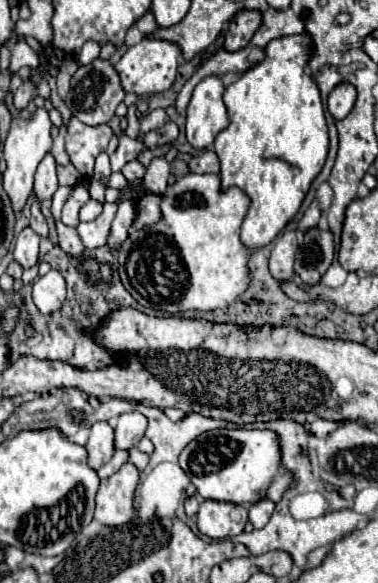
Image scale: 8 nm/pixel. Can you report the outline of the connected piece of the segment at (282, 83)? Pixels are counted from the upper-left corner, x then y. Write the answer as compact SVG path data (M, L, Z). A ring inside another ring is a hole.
M308 32L274 38L264 48L264 60L248 68L234 84L224 90L224 102L228 108L230 124L214 140L214 152L220 158L222 186L242 188L252 204L242 224L242 242L252 250L256 246L270 244L278 232L296 216L312 180L320 174L328 154L328 126L324 118L324 106L320 90L308 70L308 62L314 56L314 44Z

